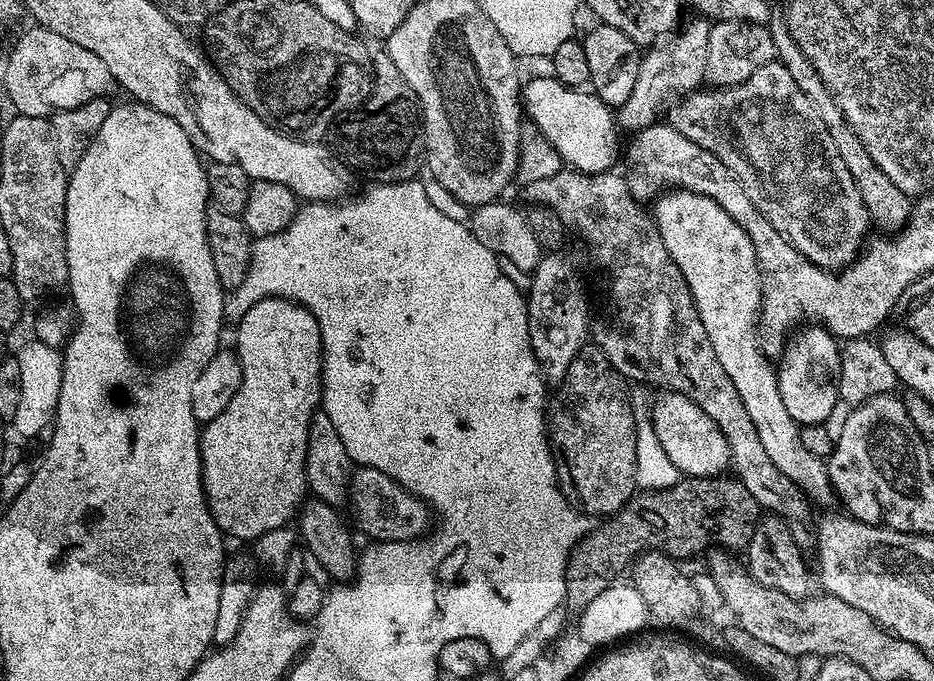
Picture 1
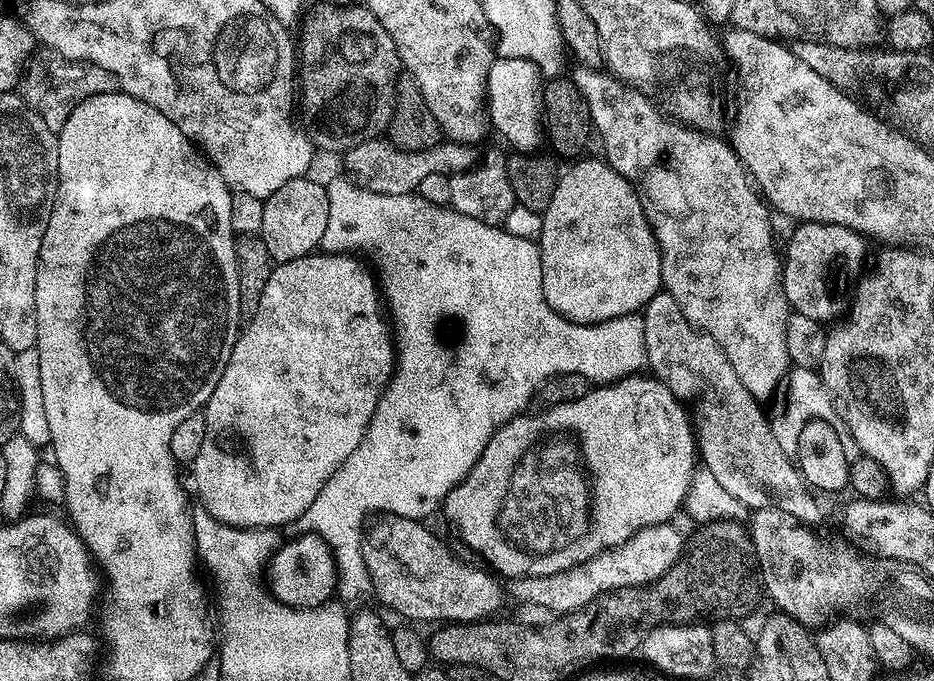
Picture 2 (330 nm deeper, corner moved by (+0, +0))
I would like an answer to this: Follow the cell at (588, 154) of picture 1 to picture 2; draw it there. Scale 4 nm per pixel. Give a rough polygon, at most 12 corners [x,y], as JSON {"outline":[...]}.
{"outline":[[522,58],[493,59],[491,127],[520,152],[542,140],[542,77]]}

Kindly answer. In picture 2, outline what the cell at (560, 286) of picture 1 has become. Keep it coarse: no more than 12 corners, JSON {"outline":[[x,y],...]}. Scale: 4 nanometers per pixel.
{"outline":[[607,159],[559,173],[542,294],[575,324],[661,292],[656,235]]}

